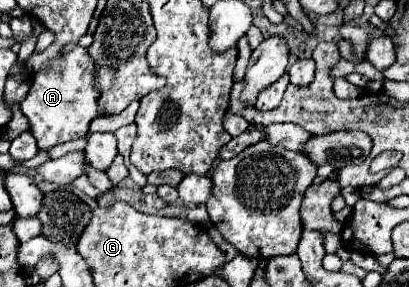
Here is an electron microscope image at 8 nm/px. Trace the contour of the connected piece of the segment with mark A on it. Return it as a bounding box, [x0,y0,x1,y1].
[20,44,102,150]

